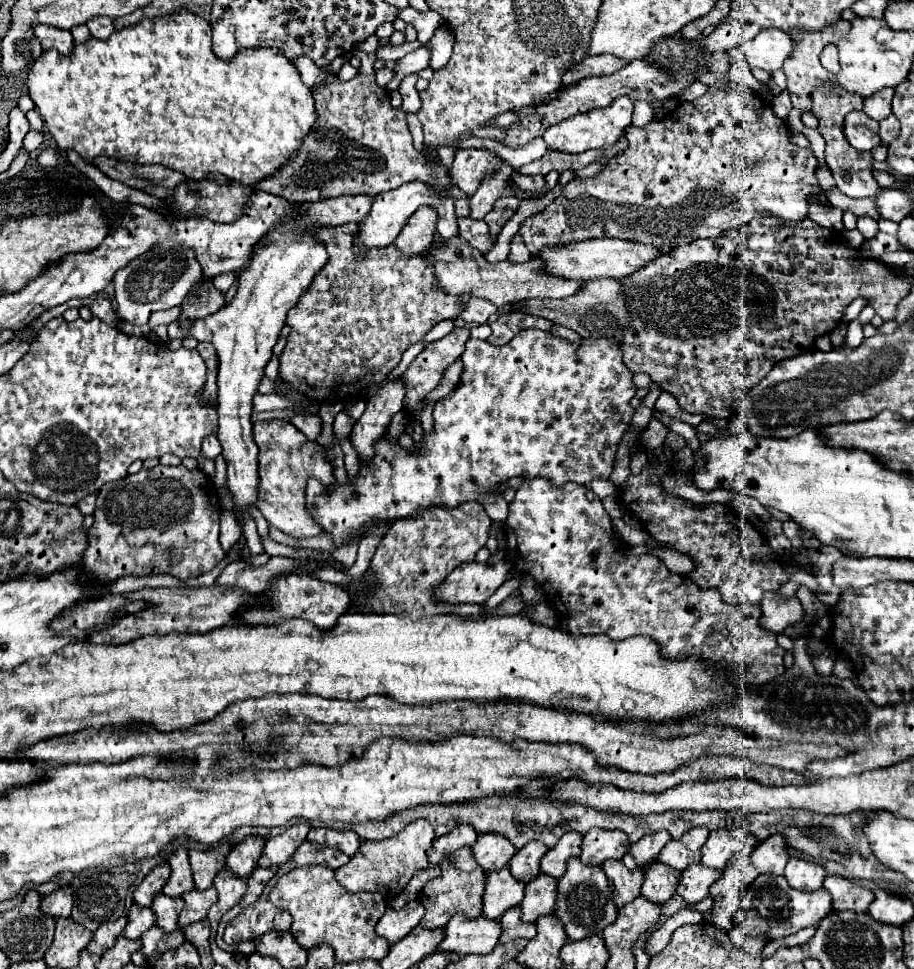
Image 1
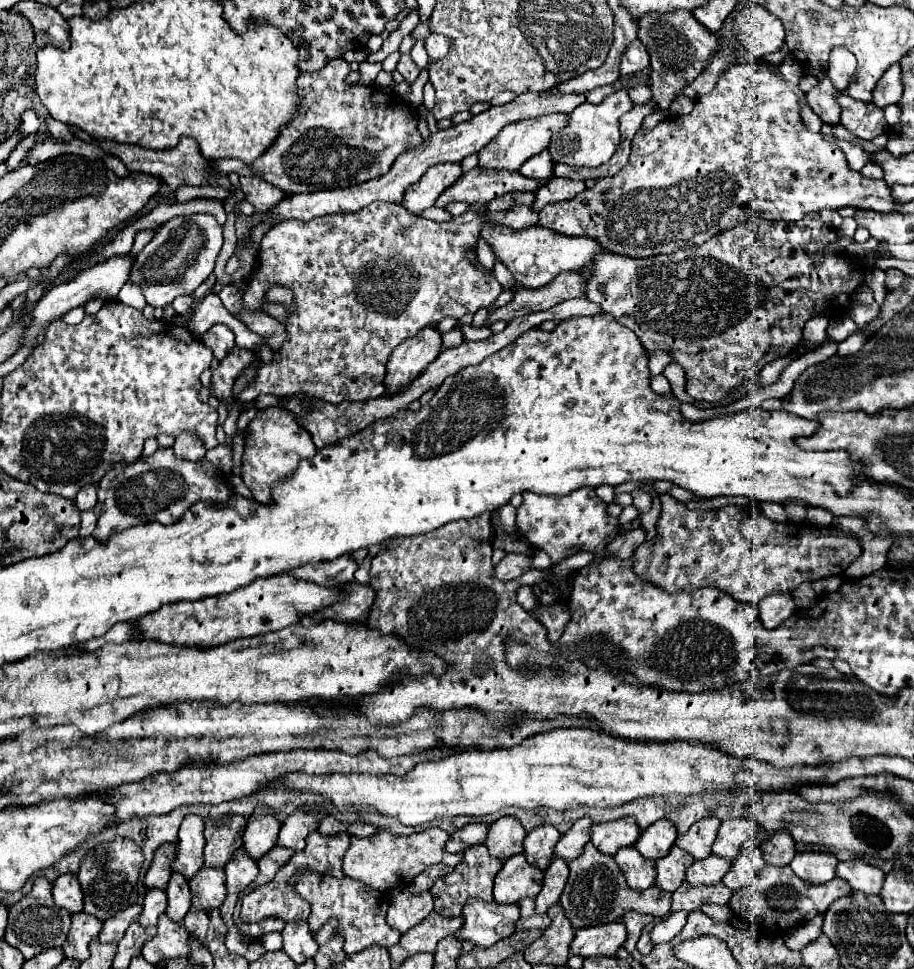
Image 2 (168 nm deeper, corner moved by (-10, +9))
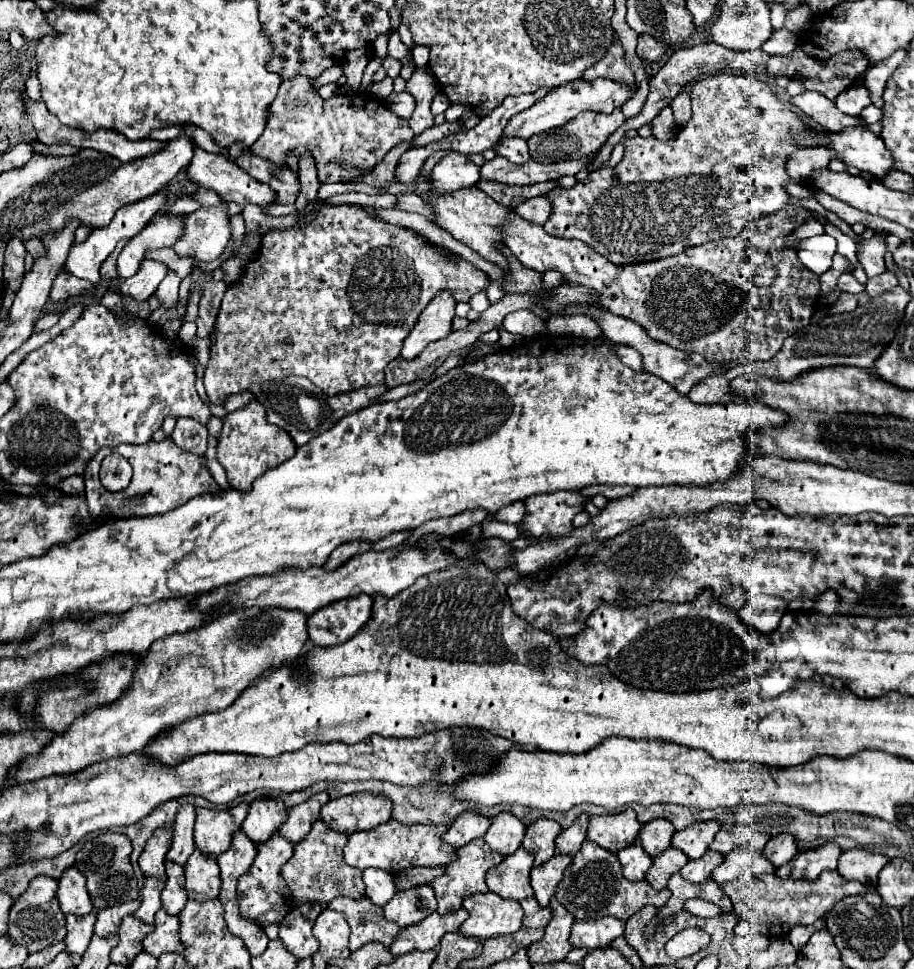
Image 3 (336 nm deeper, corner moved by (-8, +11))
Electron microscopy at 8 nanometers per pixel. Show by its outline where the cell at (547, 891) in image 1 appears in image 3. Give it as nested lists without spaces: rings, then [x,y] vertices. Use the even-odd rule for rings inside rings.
[[[553,855],[547,863],[533,867],[531,871],[531,885],[535,889],[535,899],[539,905],[547,907],[549,899],[555,895],[555,889],[563,877],[565,867],[571,863],[569,855]]]

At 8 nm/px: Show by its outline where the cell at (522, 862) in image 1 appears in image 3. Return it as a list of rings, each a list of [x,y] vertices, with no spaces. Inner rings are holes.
[[[537,819],[531,823],[523,837],[523,847],[535,855],[535,865],[545,863],[551,855],[555,855],[555,839],[561,833],[561,825],[553,819]]]

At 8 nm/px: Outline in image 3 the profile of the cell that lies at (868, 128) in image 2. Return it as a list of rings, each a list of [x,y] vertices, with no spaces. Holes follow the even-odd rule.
[[[805,91],[803,95],[799,97],[793,97],[791,103],[803,111],[805,115],[809,115],[815,123],[819,123],[821,127],[833,131],[833,133],[839,133],[843,129],[849,129],[849,127],[855,127],[855,125],[863,125],[861,123],[861,117],[853,117],[853,115],[845,115],[837,109],[835,101],[823,97],[821,93],[817,91]]]

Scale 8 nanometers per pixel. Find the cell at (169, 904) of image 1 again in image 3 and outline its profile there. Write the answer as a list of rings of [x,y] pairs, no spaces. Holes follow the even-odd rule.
[[[167,861],[167,883],[165,889],[161,893],[161,901],[163,901],[163,909],[171,915],[177,915],[185,903],[187,903],[187,893],[185,893],[185,875],[183,875],[183,867],[179,867],[177,863]]]

